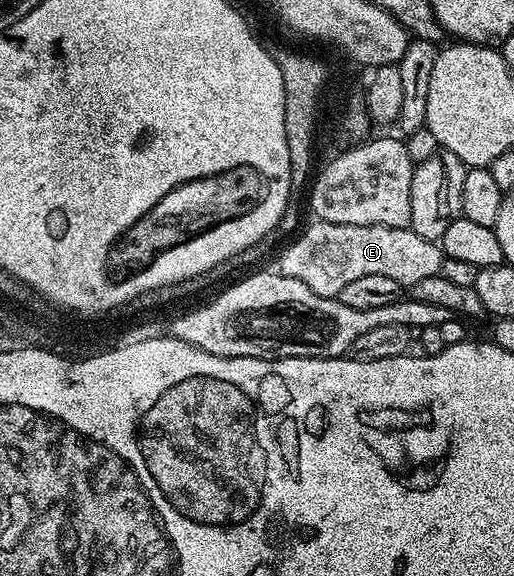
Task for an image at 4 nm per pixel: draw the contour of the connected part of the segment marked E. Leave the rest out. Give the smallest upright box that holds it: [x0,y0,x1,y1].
[278,220,441,298]

